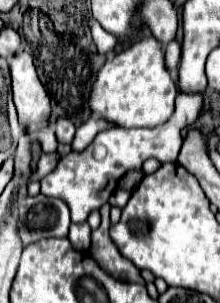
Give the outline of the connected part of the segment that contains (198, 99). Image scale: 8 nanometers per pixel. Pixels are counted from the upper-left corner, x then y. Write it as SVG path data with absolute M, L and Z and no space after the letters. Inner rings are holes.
M181 93L175 99L175 113L171 117L171 121L155 127L155 129L119 129L119 127L111 127L111 129L103 129L97 133L97 137L93 139L93 143L81 151L75 153L71 151L69 155L61 157L57 167L45 175L41 179L41 193L47 197L59 197L63 201L67 201L69 209L71 209L71 221L73 223L83 223L87 221L87 215L93 209L99 209L103 203L107 203L107 199L113 195L113 191L117 189L117 181L131 169L139 169L143 165L145 159L155 157L161 163L167 161L177 161L183 137L181 137L181 129L191 125L203 107L203 97L201 95L187 95Z

